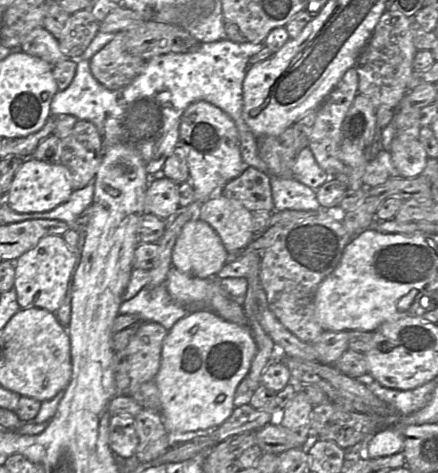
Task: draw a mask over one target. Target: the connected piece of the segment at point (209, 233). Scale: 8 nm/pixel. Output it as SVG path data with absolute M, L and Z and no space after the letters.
M192 219L182 228L172 251L172 266L197 278L216 277L227 263L228 252L215 230L205 221Z

